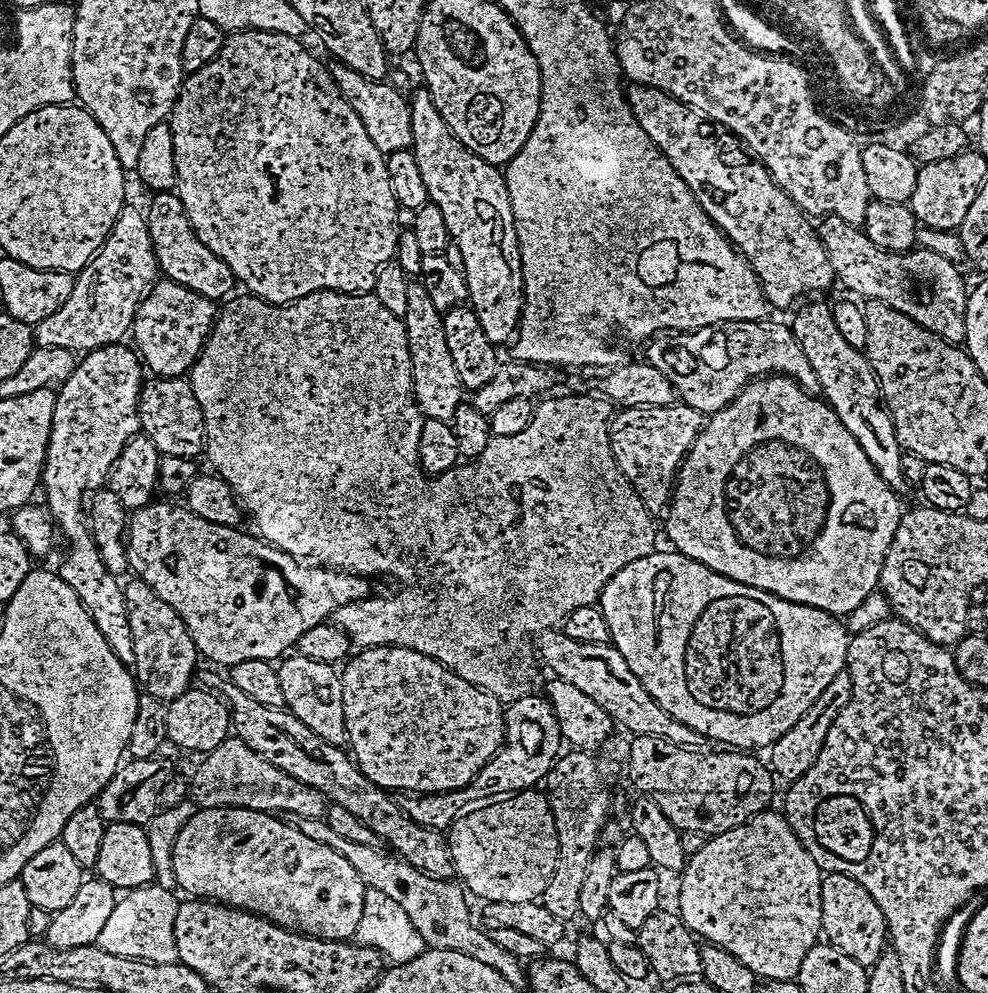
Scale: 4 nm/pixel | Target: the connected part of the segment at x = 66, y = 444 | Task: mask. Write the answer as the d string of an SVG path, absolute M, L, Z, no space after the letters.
M127 343L107 344L101 348L95 348L92 352L85 352L79 357L76 369L72 371L59 385L56 392L56 405L54 406L54 414L52 415L52 425L50 426L50 438L48 439L48 449L44 455L44 471L42 473L42 496L48 499L46 508L52 513L52 519L58 525L59 531L68 539L68 553L64 556L64 561L58 567L58 574L66 582L66 586L70 586L70 590L74 590L74 594L78 594L78 598L82 602L84 609L90 614L90 618L94 618L94 626L98 626L98 630L102 634L102 638L106 638L106 642L110 645L110 650L114 650L114 654L123 664L131 666L134 662L134 638L130 634L130 618L128 617L128 607L126 606L126 594L122 587L121 581L114 575L110 574L110 570L106 570L106 562L102 562L102 554L98 554L98 546L94 542L94 538L88 529L88 521L82 509L86 504L86 497L94 492L100 491L105 487L108 473L111 472L114 462L118 458L118 454L122 454L122 450L130 438L134 438L140 432L140 415L138 414L137 402L140 400L140 389L142 387L142 379L140 380L140 368L142 372L142 360L139 355L131 347L127 348Z

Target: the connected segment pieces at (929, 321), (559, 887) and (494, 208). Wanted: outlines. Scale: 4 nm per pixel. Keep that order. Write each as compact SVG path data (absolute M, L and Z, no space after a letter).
M825 215L824 221L819 221L818 231L820 240L824 243L835 279L840 280L849 288L849 293L863 298L865 301L878 300L889 304L894 310L906 314L918 326L929 328L935 336L941 336L948 343L957 346L963 345L966 334L966 306L968 305L969 289L964 288L964 280L955 263L942 254L934 254L934 250L919 246L910 252L891 252L882 246L874 246L870 238L864 233L863 227L848 224L838 216Z
M588 750L565 751L556 757L546 777L548 807L556 819L558 855L544 887L542 903L546 910L551 910L557 918L566 922L572 922L572 919L580 916L578 894L582 894L582 878L586 878L586 866L601 843L600 831L612 808L612 792L604 781L599 762L592 756L595 755Z
M417 87L416 93L410 96L410 126L412 127L412 147L410 151L418 162L418 171L426 182L426 190L431 203L442 210L442 218L446 218L446 230L451 243L462 250L463 274L468 287L467 303L478 314L478 322L490 342L497 346L507 345L515 337L520 326L520 316L524 313L524 279L522 278L522 262L520 261L520 243L516 237L514 214L510 206L510 198L506 190L504 173L497 165L486 162L478 154L474 154L446 126L442 114L438 114L438 106L434 106L434 98L427 88Z

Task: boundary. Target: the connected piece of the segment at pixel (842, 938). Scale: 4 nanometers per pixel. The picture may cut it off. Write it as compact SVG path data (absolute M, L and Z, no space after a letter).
M829 872L821 879L822 886L822 932L831 943L842 949L850 958L854 958L865 966L878 962L886 951L888 925L884 923L884 915L870 898L868 891L854 878L841 872Z

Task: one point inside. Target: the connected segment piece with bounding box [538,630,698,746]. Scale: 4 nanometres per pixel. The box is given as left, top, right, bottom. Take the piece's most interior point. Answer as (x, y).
(599, 670)

